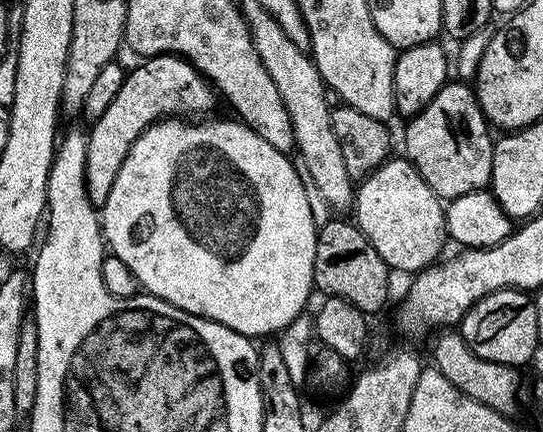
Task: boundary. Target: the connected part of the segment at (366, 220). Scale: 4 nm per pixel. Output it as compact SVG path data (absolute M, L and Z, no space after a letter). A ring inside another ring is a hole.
M388 158L380 168L374 168L364 180L358 181L353 220L365 238L373 242L373 250L381 254L388 268L396 273L418 274L444 255L443 243L449 240L447 210L444 200L429 190L429 182L417 174L410 160L395 159Z

